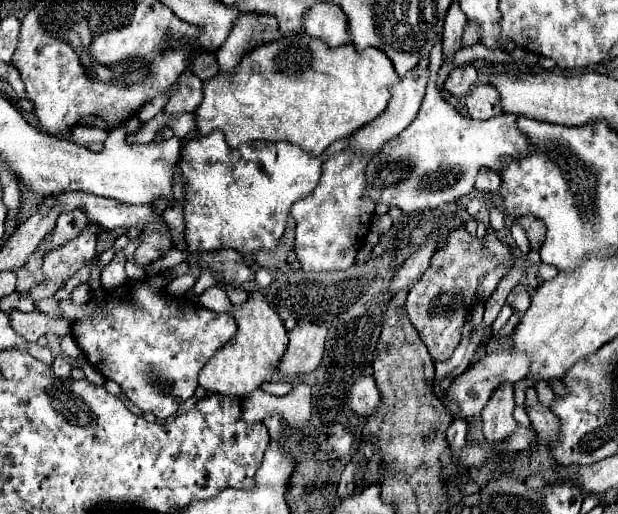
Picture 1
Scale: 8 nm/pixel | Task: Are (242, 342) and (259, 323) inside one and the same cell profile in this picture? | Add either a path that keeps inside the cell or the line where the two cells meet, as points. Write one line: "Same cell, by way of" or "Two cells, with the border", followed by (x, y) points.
Same cell, by way of (257, 339)

